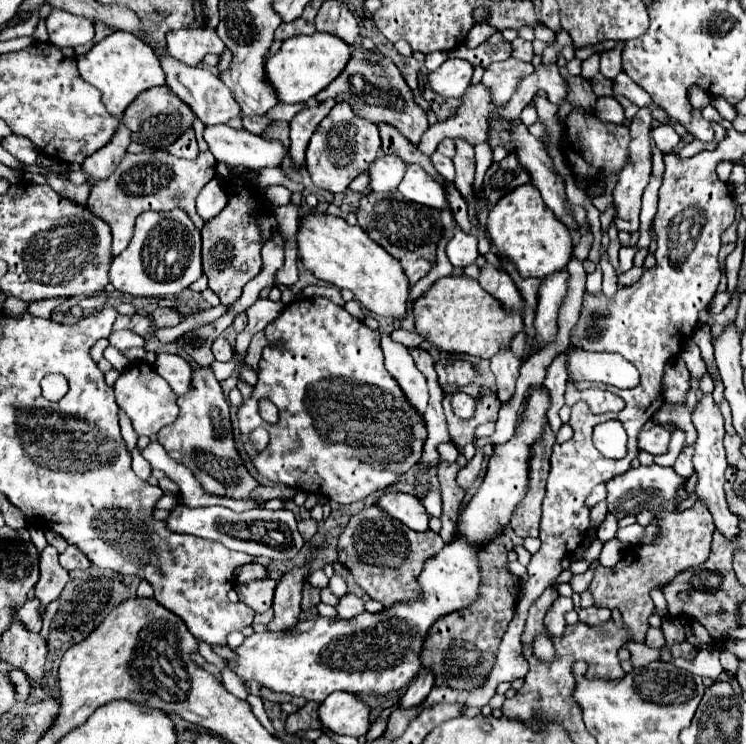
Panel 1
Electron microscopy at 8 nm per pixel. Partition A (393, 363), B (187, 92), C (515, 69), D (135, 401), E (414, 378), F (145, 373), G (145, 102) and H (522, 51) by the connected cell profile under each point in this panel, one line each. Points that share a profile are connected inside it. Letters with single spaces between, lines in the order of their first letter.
A E
B
C
D F
G
H

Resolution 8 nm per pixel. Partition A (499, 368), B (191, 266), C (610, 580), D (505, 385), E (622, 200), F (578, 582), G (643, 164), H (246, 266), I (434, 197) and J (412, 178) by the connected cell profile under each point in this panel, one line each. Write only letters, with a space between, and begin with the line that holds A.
A D
B
C
E G
F
H
I J

